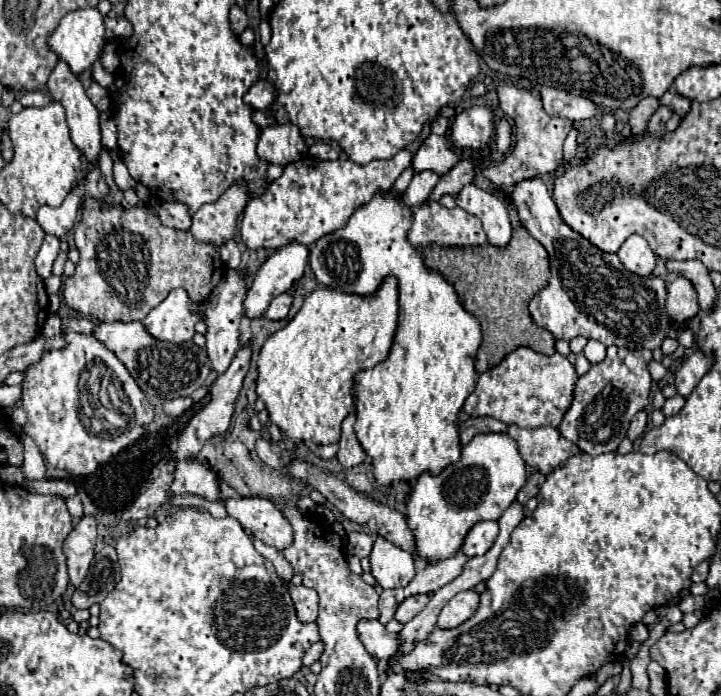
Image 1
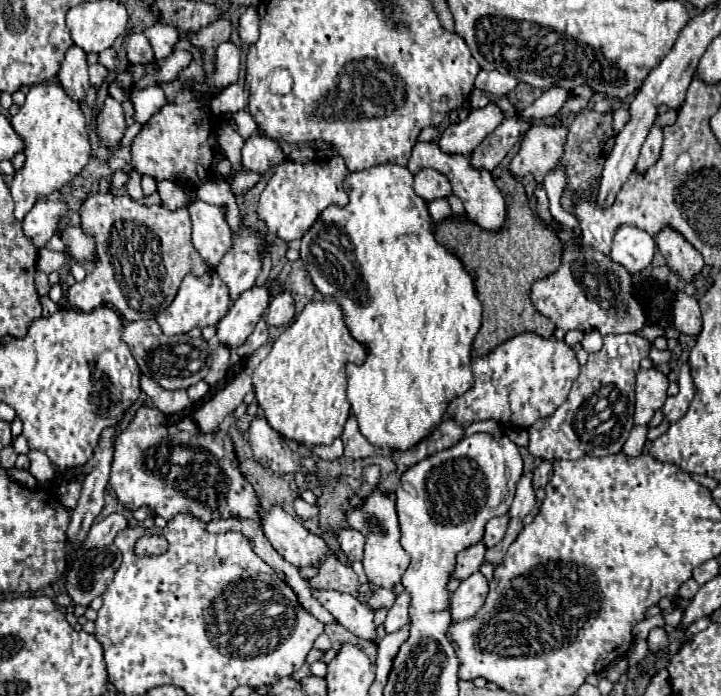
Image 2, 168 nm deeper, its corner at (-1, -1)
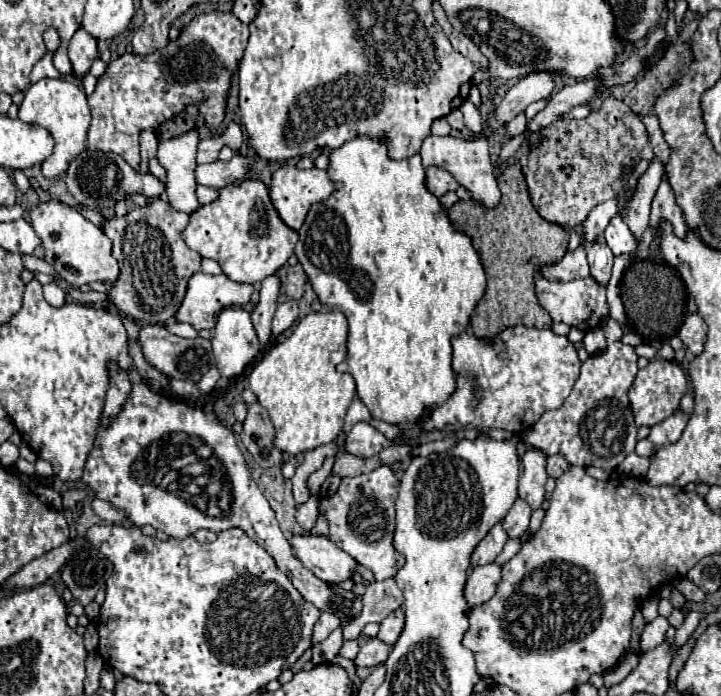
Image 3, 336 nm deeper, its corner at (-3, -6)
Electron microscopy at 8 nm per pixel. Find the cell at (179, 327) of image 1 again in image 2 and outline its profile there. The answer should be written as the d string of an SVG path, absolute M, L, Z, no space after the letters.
M208 271L200 277L188 275L188 277L184 277L180 291L178 291L176 299L172 301L172 305L166 311L162 311L156 321L160 323L160 327L166 335L188 333L194 327L216 325L220 321L220 317L224 317L224 313L230 309L230 305L232 305L232 299L230 299L228 287L224 285L224 281L218 277L216 271Z

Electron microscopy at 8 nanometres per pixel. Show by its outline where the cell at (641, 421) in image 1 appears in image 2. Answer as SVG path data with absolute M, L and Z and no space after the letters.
M656 367L638 371L636 375L636 413L634 413L636 425L648 425L652 415L658 409L662 409L668 397L666 389L668 389L668 377Z

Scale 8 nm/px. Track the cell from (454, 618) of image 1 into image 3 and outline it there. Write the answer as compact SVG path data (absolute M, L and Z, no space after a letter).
M486 564L486 566L478 566L470 572L466 586L464 586L464 598L468 602L470 608L486 604L498 586L500 580L500 566L498 564Z

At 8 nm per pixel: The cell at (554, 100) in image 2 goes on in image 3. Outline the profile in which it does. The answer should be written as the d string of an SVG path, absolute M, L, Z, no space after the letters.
M524 113L519 114L505 126L507 135L512 138L523 134L526 130L527 118Z

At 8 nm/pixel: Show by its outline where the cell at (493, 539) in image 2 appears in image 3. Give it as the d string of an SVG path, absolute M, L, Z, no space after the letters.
M518 498L504 518L504 530L508 534L508 540L516 540L520 538L520 534L524 534L530 522L530 514L532 514L530 506Z

